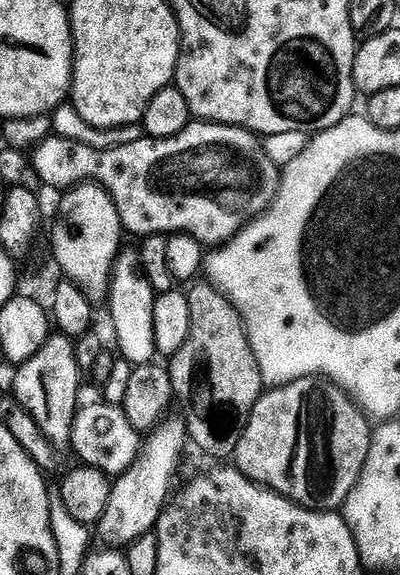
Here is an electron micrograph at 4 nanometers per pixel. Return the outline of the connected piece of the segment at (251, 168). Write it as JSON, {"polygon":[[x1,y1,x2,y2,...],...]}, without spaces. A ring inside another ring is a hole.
{"polygon":[[199,119,193,120,181,133,173,137,158,139,157,137,144,135,141,136,139,141,119,145,113,149,95,149,89,145,79,145,76,141,51,135,35,147,30,160,32,165,36,168,36,173,40,177,41,182,43,182,45,186,53,185,54,188,60,189,59,191,67,191,85,183,98,183,100,188,105,189,107,193,111,193,112,202,120,216,121,226,123,226,127,232,129,229,130,232,137,233,137,238,143,239,145,237,185,233,187,237,192,237,205,247,223,247,227,245,233,237,236,237,242,232,246,225,249,225,251,221,256,220,257,217,265,213,265,211,272,206,273,201,275,201,280,191,280,178,282,176,281,166,276,165,274,159,271,158,271,155,268,153,267,144,265,144,257,134,253,133,251,129,243,129,241,125,218,125,210,121,201,121]]}

